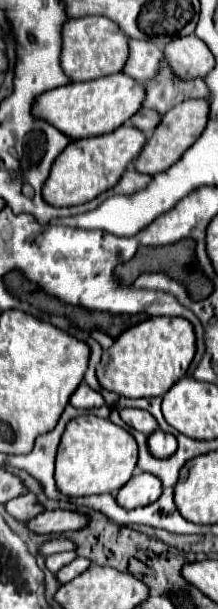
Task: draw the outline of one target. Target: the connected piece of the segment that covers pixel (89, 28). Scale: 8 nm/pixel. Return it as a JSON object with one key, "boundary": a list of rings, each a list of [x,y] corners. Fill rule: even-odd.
{"boundary":[[[85,16],[71,18],[63,28],[63,52],[61,66],[71,80],[97,80],[103,76],[111,76],[123,70],[125,60],[129,56],[129,38],[113,20],[105,16]]]}

